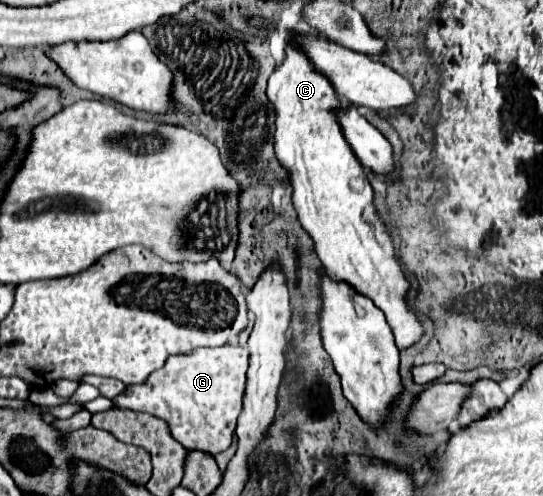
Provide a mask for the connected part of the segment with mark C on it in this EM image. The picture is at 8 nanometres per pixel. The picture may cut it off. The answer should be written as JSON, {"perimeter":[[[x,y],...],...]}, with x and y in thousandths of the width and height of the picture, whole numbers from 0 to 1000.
{"perimeter":[[[545,85],[527,93],[523,125],[501,145],[494,198],[508,218],[508,315],[534,347],[549,444],[575,476],[600,552],[637,569],[707,629],[733,706],[762,698],[781,677],[781,661],[748,613],[755,569],[729,524],[726,484],[692,427],[678,355],[637,290],[619,238],[641,210],[622,198],[608,161],[575,133]]]}

